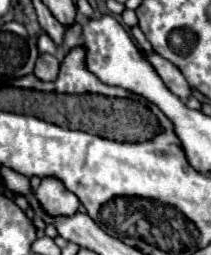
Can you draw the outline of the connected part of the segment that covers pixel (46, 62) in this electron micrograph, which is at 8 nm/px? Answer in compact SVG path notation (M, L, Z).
M40 54L34 66L34 76L42 82L52 82L58 76L60 62L52 54Z

